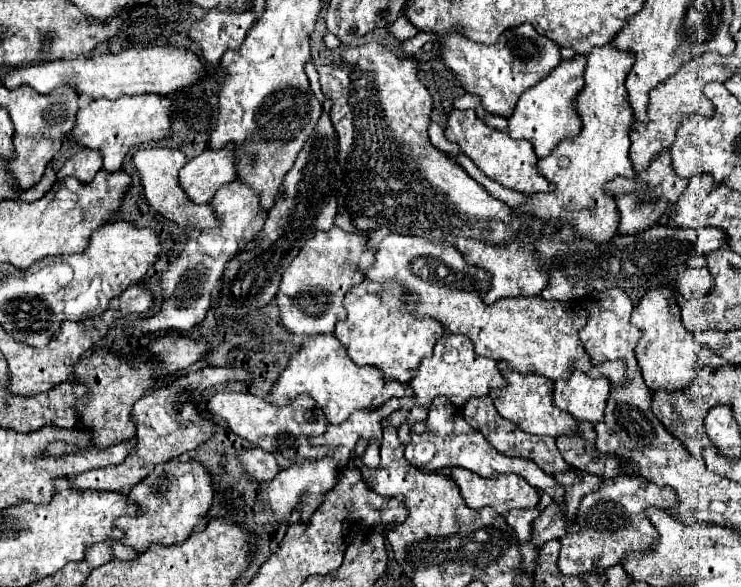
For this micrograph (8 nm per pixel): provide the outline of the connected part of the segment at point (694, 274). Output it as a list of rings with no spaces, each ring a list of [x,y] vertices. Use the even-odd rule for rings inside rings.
[[[706,267],[702,269],[686,269],[676,279],[676,289],[684,299],[704,299],[712,289],[712,275]]]

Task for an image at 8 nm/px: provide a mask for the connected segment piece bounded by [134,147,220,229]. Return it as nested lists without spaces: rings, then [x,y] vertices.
[[[152,147],[152,149],[140,149],[134,155],[134,165],[140,173],[140,179],[144,185],[144,195],[148,199],[148,203],[158,213],[162,213],[166,219],[170,219],[182,227],[196,227],[196,229],[220,227],[220,219],[216,217],[216,213],[212,211],[210,205],[196,205],[184,195],[184,189],[180,187],[180,181],[178,181],[178,171],[180,171],[180,167],[184,167],[184,163],[188,163],[188,159],[178,149]]]

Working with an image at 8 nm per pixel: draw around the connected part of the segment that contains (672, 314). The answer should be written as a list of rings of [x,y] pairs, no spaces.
[[[656,287],[644,293],[640,303],[632,311],[632,323],[642,329],[642,339],[636,345],[636,359],[646,385],[666,391],[678,391],[688,387],[696,377],[696,359],[700,343],[694,333],[688,333],[680,321],[680,307],[676,291],[670,287]]]

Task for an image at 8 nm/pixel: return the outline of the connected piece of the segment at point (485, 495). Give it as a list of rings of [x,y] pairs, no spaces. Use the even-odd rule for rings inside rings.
[[[452,469],[450,477],[460,485],[462,497],[470,509],[490,505],[500,515],[506,515],[510,509],[534,509],[540,501],[538,491],[518,475],[484,479],[468,469]]]

